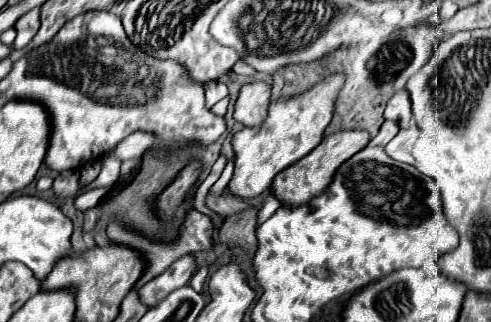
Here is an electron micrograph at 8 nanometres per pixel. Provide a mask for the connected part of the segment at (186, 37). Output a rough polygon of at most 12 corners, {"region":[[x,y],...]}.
{"region":[[195,19],[183,39],[151,51],[179,61],[201,83],[239,61],[209,35],[211,19]]}

